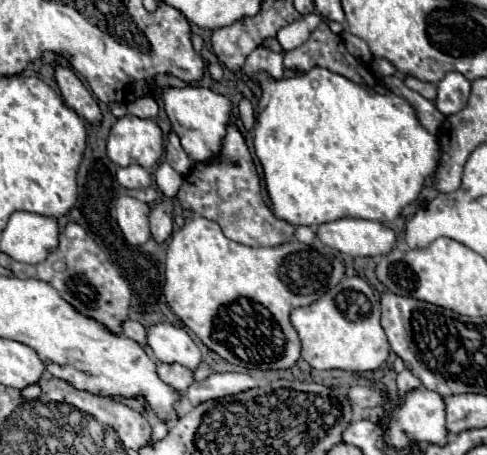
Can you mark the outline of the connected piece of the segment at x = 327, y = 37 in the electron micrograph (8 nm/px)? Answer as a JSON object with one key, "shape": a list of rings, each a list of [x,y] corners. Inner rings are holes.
{"shape":[[[322,22],[322,24],[316,28],[316,32],[310,36],[310,40],[308,40],[306,44],[302,44],[300,48],[294,48],[294,50],[290,50],[290,52],[284,54],[284,68],[288,68],[288,70],[308,72],[308,70],[314,68],[314,66],[328,68],[328,70],[332,70],[332,72],[336,72],[336,74],[342,74],[342,76],[350,78],[350,80],[356,82],[356,84],[370,86],[370,88],[374,88],[374,90],[380,92],[380,94],[386,92],[386,88],[376,82],[374,74],[372,74],[364,64],[360,64],[352,54],[348,54],[348,50],[346,50],[344,44],[342,44],[342,38],[340,38],[338,34],[332,34],[332,30],[328,30],[326,22]]]}

